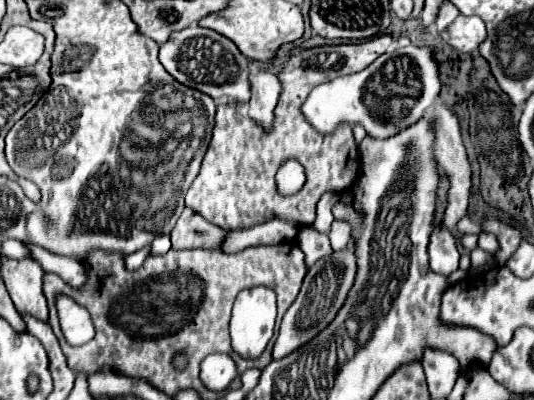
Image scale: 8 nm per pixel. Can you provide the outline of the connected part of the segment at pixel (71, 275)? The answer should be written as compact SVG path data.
M27 246L31 250L31 256L45 268L45 272L53 272L61 276L71 288L83 288L83 282L87 282L85 268L79 260L53 254L49 250L43 250L39 246Z

